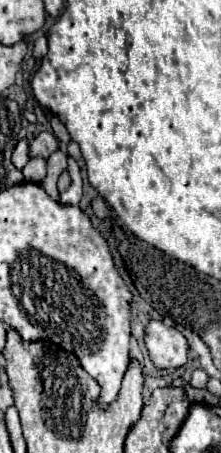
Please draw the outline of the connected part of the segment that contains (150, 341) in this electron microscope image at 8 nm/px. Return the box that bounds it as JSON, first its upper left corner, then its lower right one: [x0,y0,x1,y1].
[145,321,187,369]

